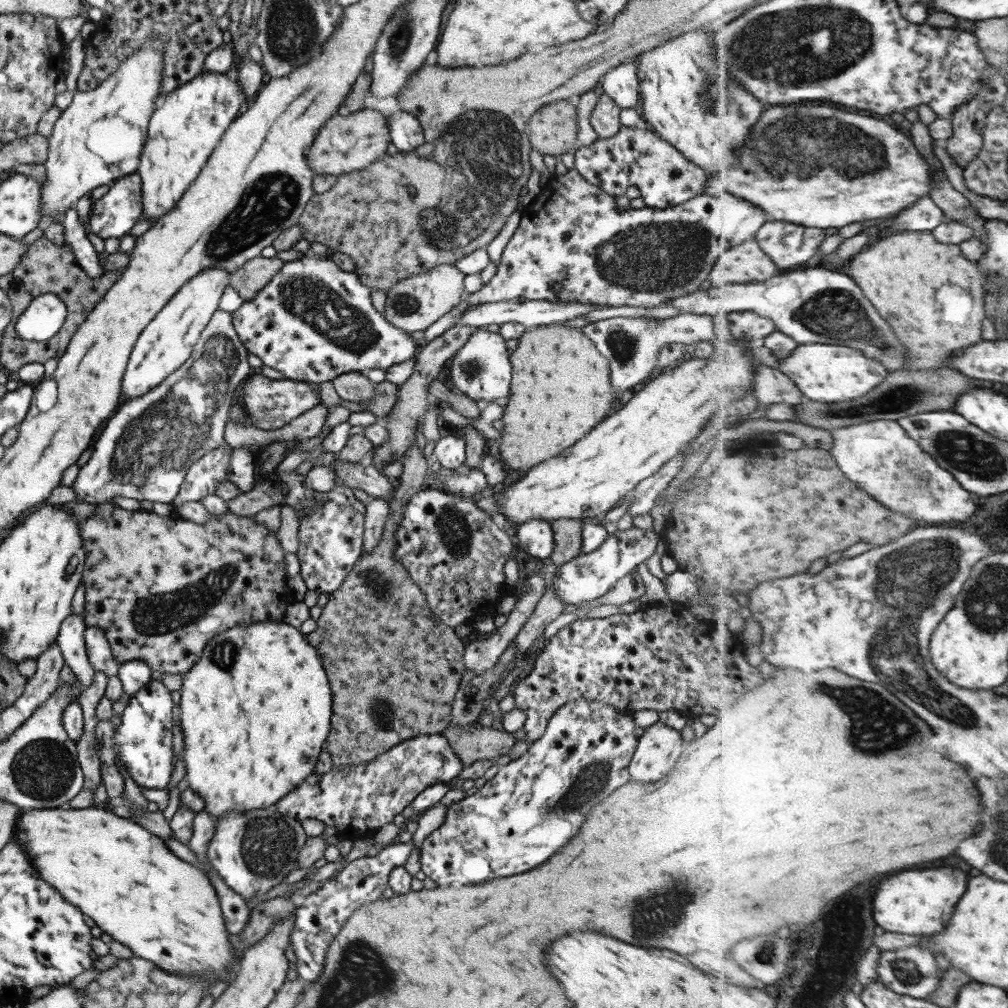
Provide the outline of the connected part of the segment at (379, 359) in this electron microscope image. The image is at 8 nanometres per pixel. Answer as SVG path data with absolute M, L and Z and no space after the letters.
M308 253L300 259L285 261L251 300L243 300L231 311L232 323L245 350L257 356L265 366L281 372L285 379L318 385L347 372L366 372L369 368L385 371L415 356L418 348L405 331L389 324L375 310L369 291L354 272L342 271L329 257Z

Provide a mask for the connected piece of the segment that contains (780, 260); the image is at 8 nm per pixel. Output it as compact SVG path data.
M768 220L755 238L776 266L788 271L801 264L814 264L816 254L827 237L823 229Z

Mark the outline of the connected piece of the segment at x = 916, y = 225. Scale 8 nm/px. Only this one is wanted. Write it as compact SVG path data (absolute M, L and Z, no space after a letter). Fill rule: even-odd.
M929 197L922 198L915 206L908 208L898 214L895 220L890 221L887 226L889 232L898 231L926 231L931 232L941 223L946 222L946 214L937 203Z

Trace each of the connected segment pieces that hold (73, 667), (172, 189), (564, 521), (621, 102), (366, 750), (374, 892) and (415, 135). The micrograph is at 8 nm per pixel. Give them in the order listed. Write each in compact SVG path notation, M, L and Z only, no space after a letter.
M71 611L58 628L56 643L64 663L75 674L81 686L93 680L93 668L86 657L83 631L86 629L82 614Z
M202 71L166 93L153 110L135 170L141 177L142 216L157 220L195 180L213 147L245 105L242 88L228 74Z
M559 518L549 523L554 547L547 558L548 562L558 566L580 554L581 523L567 518Z
M622 62L606 72L597 85L597 90L606 94L619 109L627 109L639 101L636 63Z
M415 440L400 461L402 472L395 496L388 504L389 518L383 526L379 542L373 550L360 555L337 590L327 594L329 600L316 619L315 629L305 634L307 642L321 659L332 694L331 730L323 748L335 767L370 761L388 748L415 736L441 734L450 721L451 703L465 671L462 663L464 645L460 638L453 632L453 627L437 620L427 607L421 590L409 578L404 566L394 558L396 544L393 539L397 523L403 519L403 508L409 504L409 499L423 489L429 468Z
M411 839L405 843L391 842L373 857L364 856L349 862L333 879L325 880L315 892L292 897L295 908L292 931L289 933L289 948L293 952L291 958L295 963L295 973L306 984L317 981L317 977L321 975L327 948L340 926L359 906L381 898L391 870L402 866L409 858L412 846L414 842Z
M399 111L387 116L390 142L401 152L409 152L419 148L424 141L422 128L417 118L407 112Z

